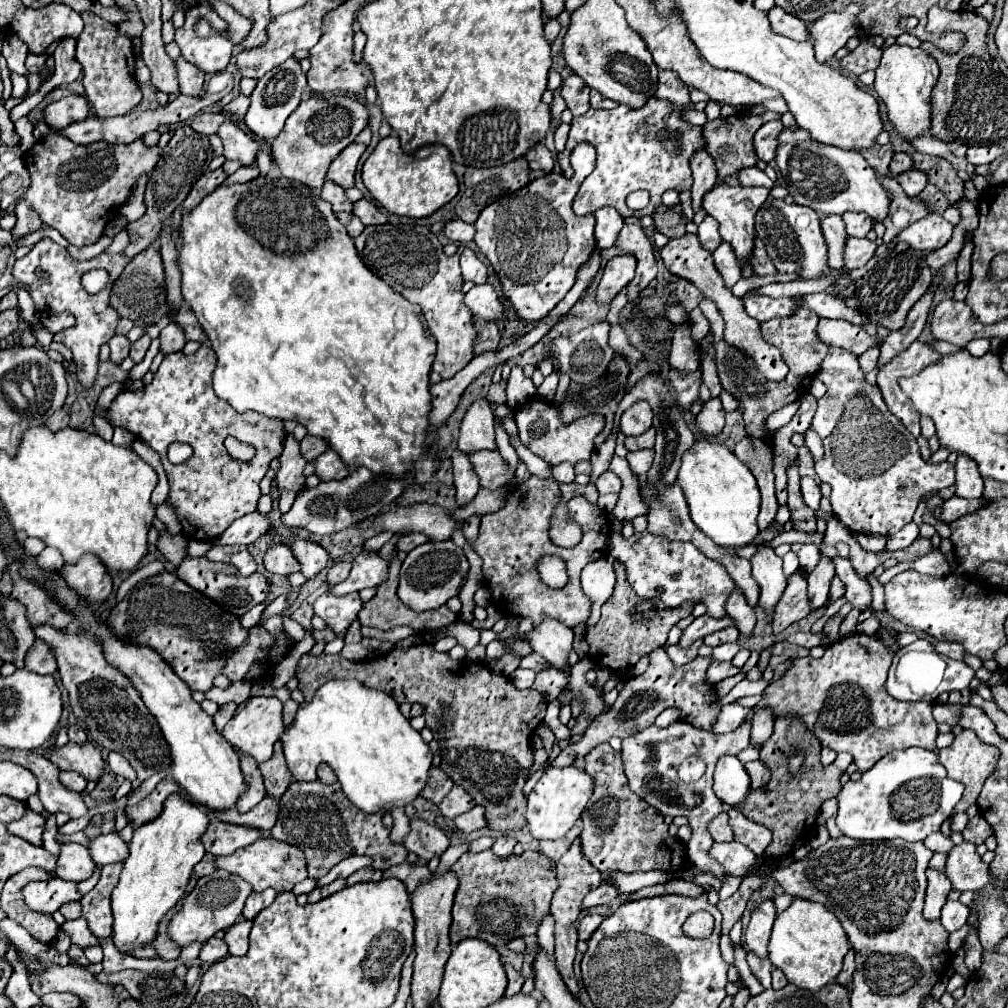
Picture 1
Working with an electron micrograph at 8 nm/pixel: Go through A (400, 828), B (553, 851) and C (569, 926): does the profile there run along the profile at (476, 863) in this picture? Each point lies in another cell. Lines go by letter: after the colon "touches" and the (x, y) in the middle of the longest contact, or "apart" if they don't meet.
A: apart
B: touches (546, 856)
C: touches (556, 890)

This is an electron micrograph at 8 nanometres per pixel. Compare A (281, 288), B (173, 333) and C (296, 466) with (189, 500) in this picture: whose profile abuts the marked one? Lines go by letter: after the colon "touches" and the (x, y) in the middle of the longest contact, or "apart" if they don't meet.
A: touches (228, 401)
B: touches (173, 351)
C: touches (283, 446)

